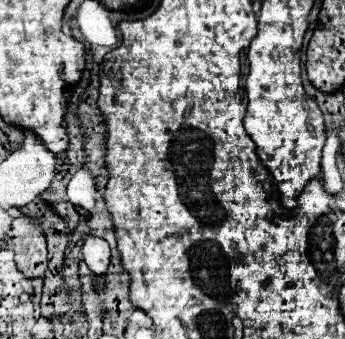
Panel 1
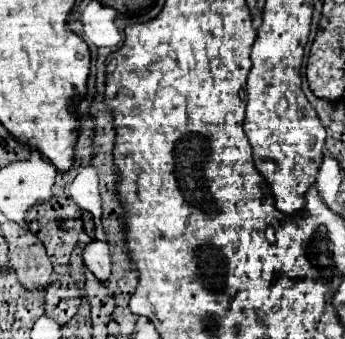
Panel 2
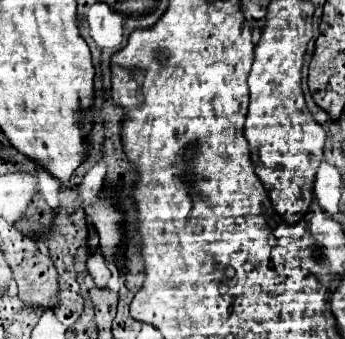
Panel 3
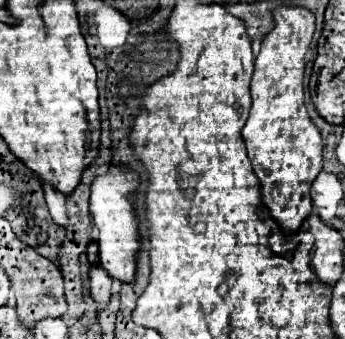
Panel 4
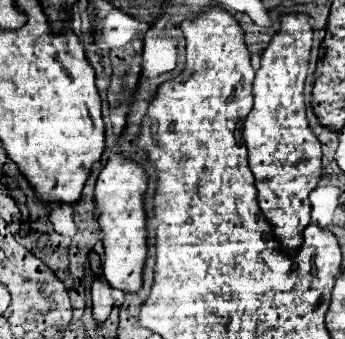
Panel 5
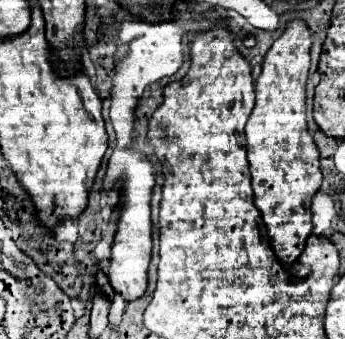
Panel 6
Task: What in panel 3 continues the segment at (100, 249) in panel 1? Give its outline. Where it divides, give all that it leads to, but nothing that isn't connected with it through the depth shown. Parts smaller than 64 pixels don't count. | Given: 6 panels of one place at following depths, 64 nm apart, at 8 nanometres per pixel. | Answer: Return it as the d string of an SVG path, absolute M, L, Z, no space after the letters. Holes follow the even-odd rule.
M100 248L90 252L86 266L88 266L90 276L94 278L94 284L100 286L100 288L106 288L106 284L110 280L110 268L108 268L108 262L106 262L104 254L100 252Z

